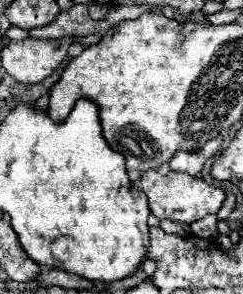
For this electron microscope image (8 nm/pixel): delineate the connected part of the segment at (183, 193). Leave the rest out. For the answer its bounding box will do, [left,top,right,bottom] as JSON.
[134,170,226,224]

